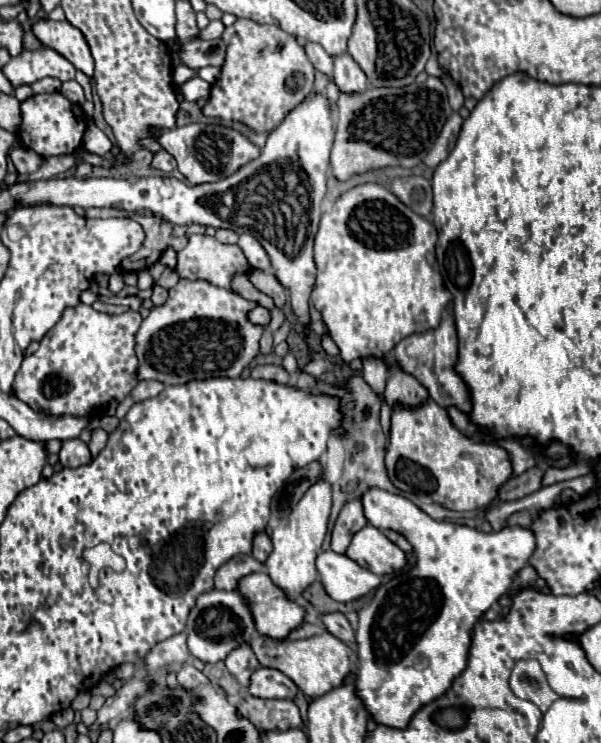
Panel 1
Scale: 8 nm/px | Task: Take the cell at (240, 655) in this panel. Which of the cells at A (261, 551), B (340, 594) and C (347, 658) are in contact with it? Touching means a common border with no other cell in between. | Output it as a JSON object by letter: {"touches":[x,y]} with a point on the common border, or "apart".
{"A":"apart","B":"apart","C":{"touches":[254,653]}}

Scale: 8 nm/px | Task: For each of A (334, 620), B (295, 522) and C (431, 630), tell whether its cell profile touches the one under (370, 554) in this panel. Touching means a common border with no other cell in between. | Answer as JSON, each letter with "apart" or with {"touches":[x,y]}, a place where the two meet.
{"A":"apart","B":"apart","C":{"touches":[374,525]}}

